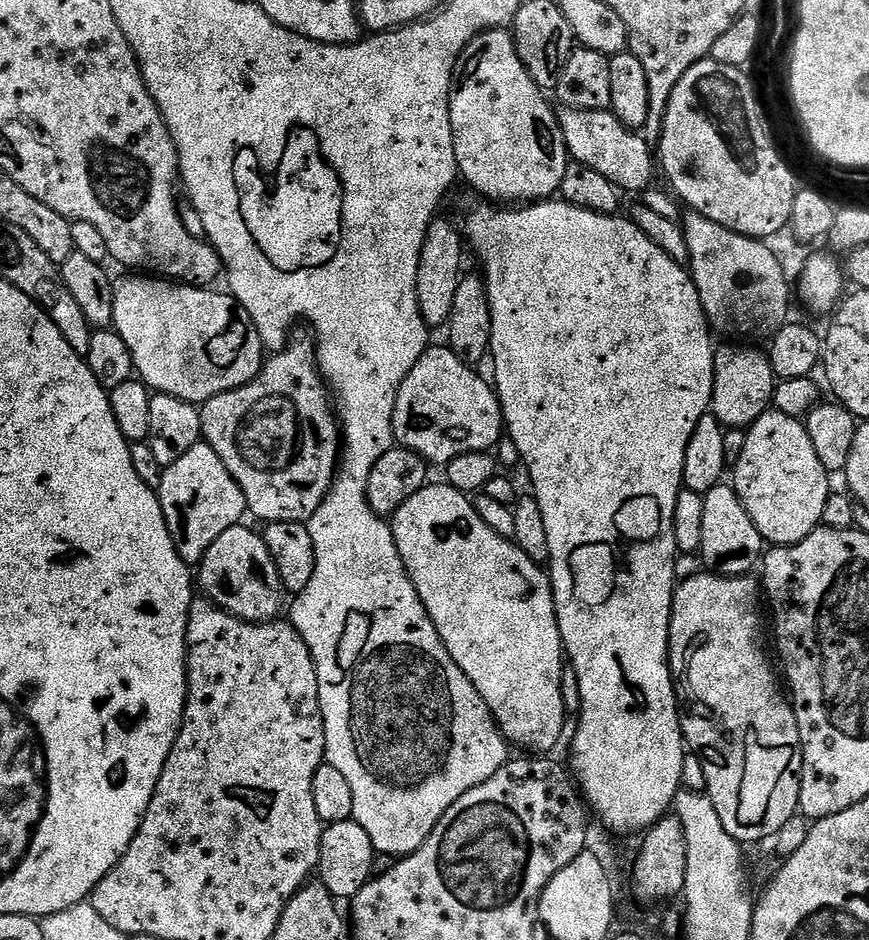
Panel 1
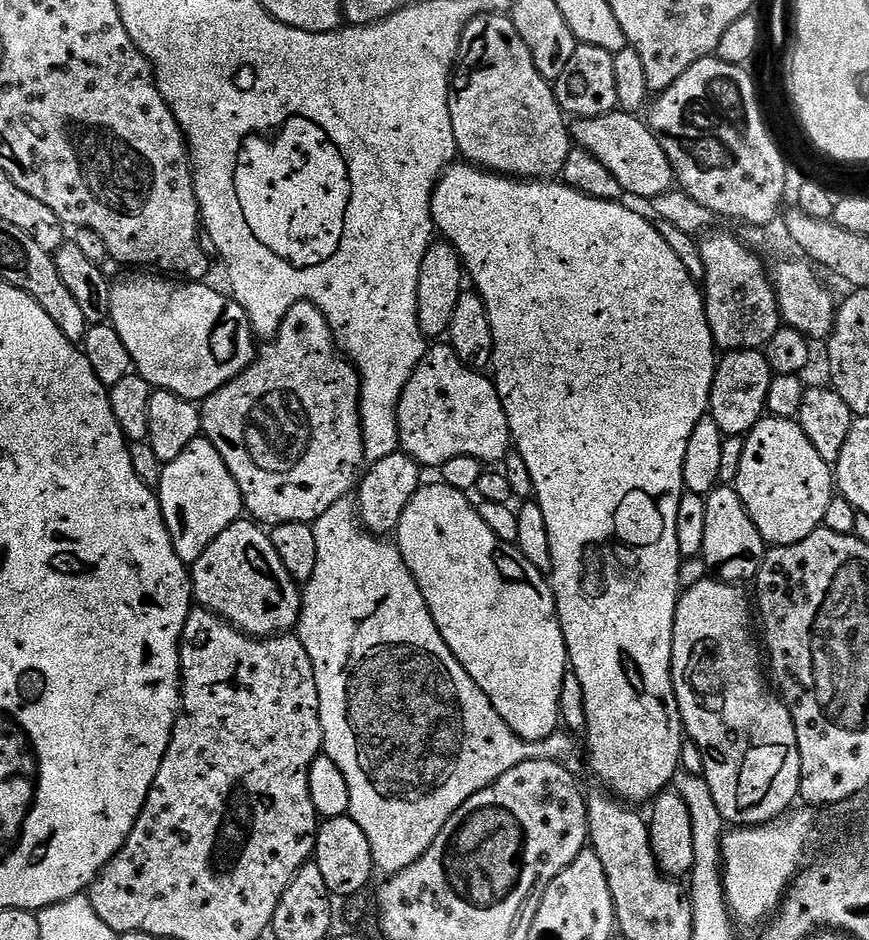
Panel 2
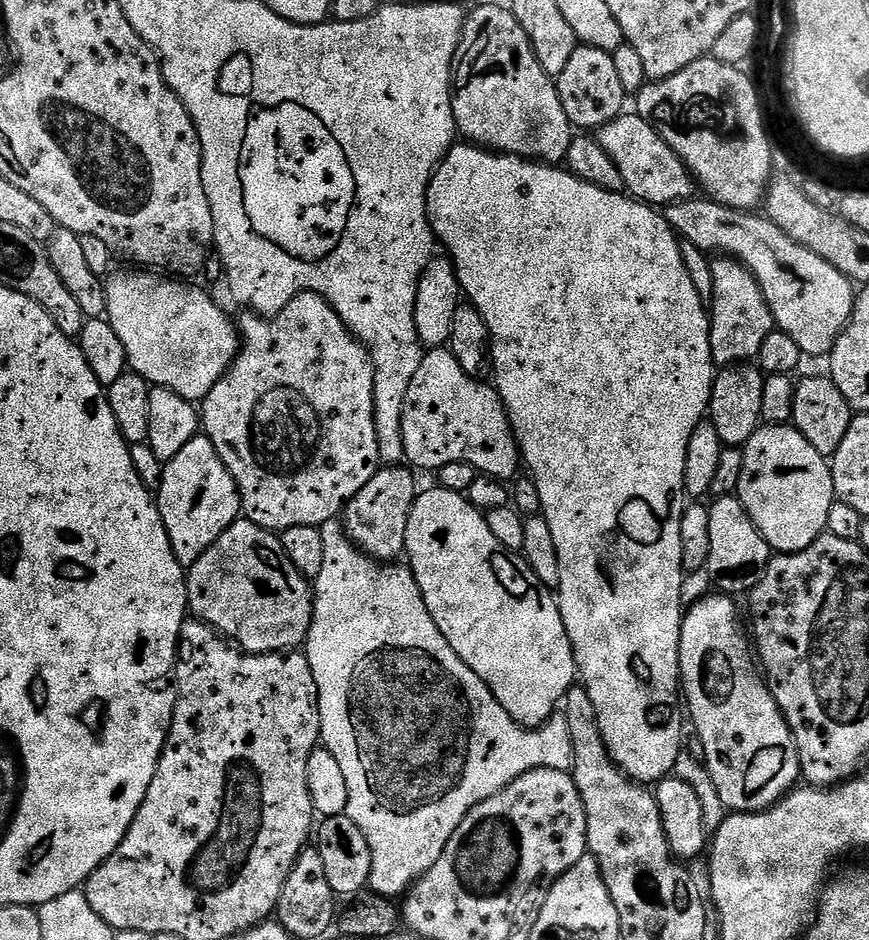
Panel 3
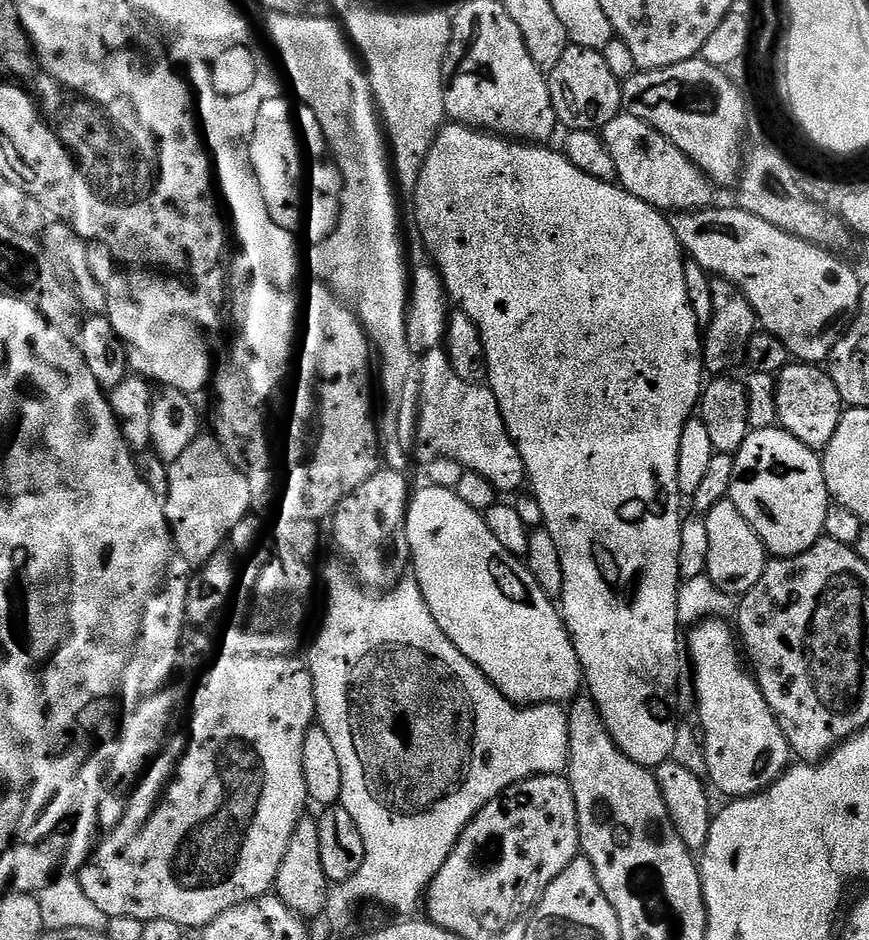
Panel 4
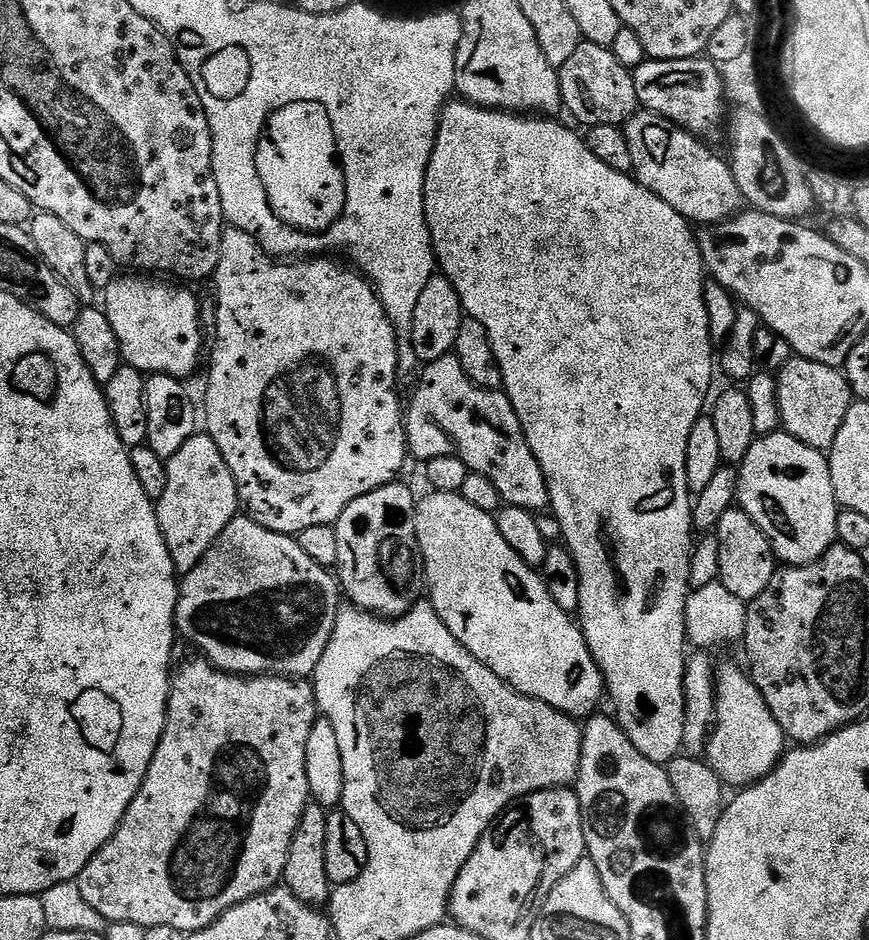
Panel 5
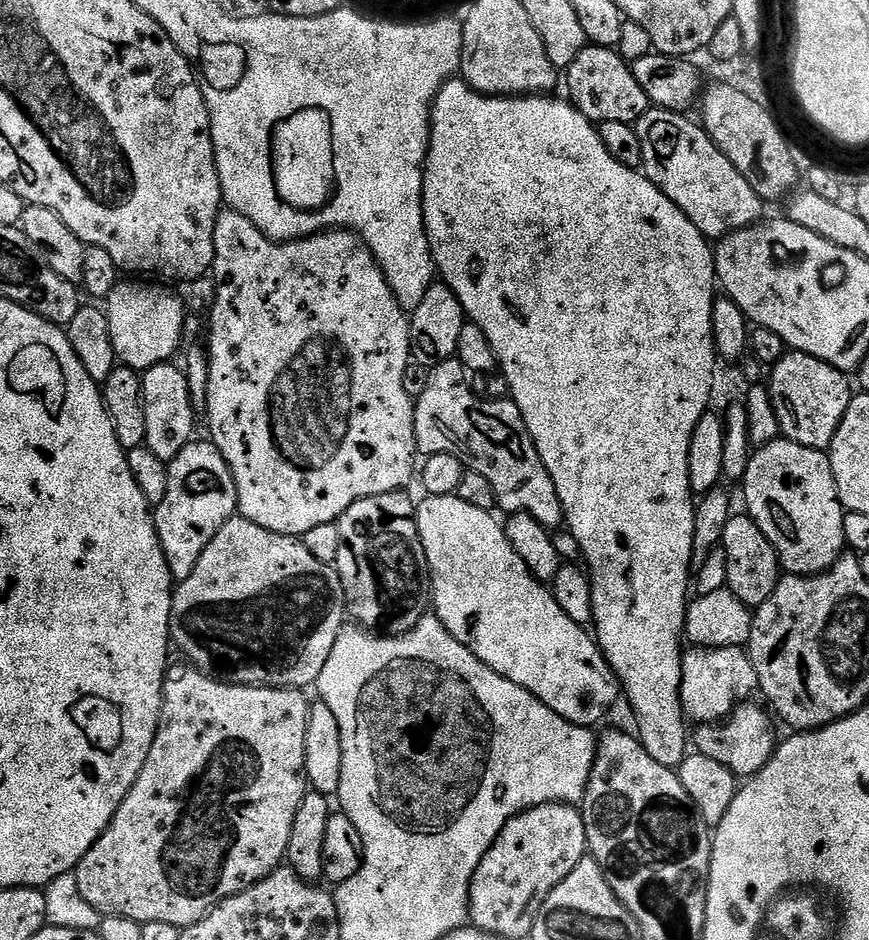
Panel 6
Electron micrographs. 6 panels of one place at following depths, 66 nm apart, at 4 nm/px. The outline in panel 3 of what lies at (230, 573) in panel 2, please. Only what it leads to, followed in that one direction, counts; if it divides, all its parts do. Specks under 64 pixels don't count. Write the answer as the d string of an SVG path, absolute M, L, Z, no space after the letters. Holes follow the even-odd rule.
M237 518L187 569L188 607L202 624L216 629L248 654L283 654L307 641L312 625L313 585L290 562L279 535Z

